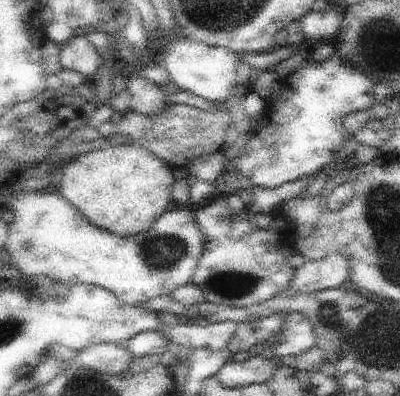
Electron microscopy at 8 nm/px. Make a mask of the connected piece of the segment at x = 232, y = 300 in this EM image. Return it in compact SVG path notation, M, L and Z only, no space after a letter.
M312 175L277 189L252 187L251 203L241 213L230 210L226 194L214 194L209 204L193 212L204 234L205 245L191 283L203 292L206 301L229 307L249 307L285 290L296 268L280 252L281 228L278 225L273 230L264 230L250 220L250 215L275 214L278 206L287 199L299 197L314 180L316 177Z

